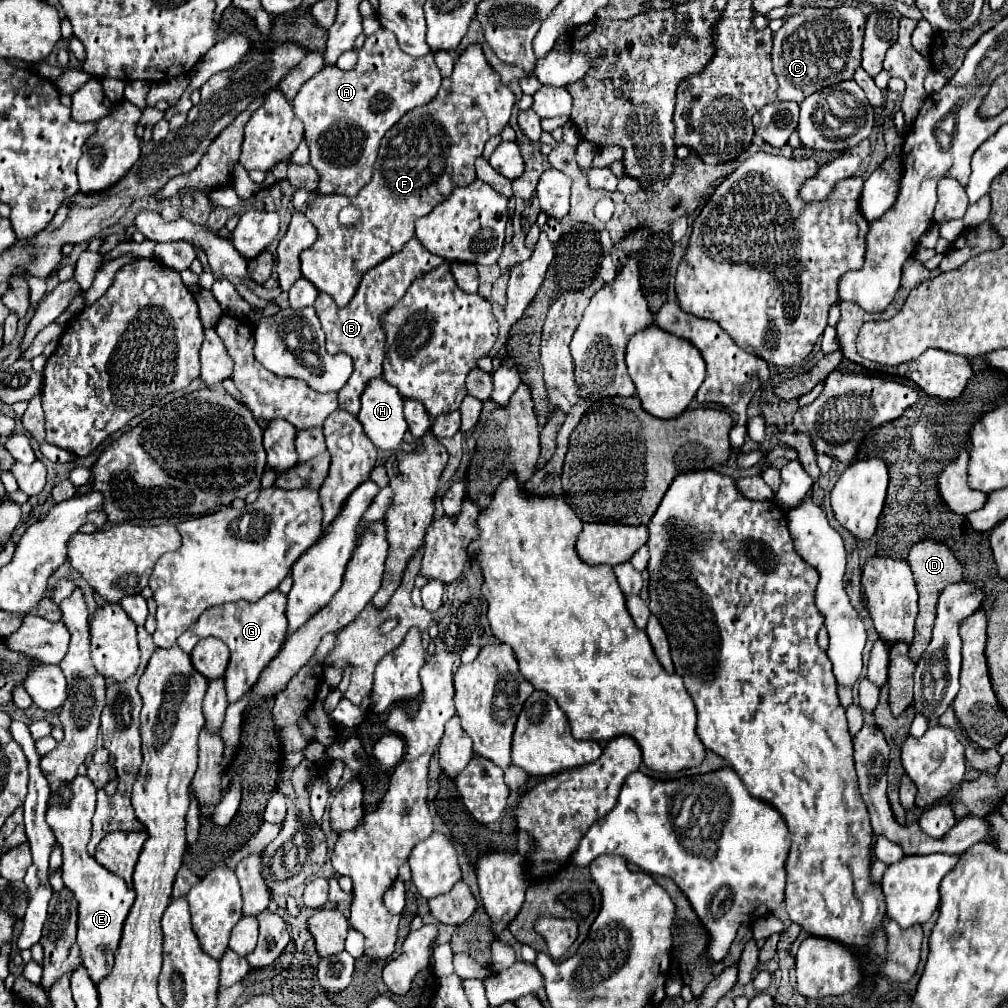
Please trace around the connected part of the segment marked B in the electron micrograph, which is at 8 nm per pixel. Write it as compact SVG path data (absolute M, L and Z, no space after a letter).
M411 238L403 246L401 252L385 258L375 268L371 268L363 274L357 294L345 308L337 308L335 300L329 294L319 292L319 296L315 300L315 310L319 314L319 320L321 320L325 336L327 336L327 352L331 356L349 354L353 358L353 366L355 366L347 384L339 390L339 408L343 408L351 414L359 412L359 396L361 396L363 388L367 386L367 382L371 378L381 376L381 364L385 358L385 344L387 344L385 328L383 328L385 314L397 302L403 300L403 296L407 294L407 288L411 286L413 280L421 278L423 274L435 270L441 264L443 264L443 258L425 250L417 238Z

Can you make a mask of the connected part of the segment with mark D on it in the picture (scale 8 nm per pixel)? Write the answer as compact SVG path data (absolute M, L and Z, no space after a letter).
M921 540L915 546L911 546L907 562L913 570L917 592L919 592L919 614L917 614L917 620L915 620L915 638L909 646L909 658L913 662L917 662L921 658L923 650L927 648L929 640L931 640L931 628L933 628L933 620L935 620L937 598L947 584L961 580L961 562L957 560L957 556L953 554L953 550L947 544L935 542L935 540Z

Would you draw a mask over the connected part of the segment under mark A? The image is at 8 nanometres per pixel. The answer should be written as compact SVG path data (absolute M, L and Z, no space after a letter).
M377 30L357 50L357 64L345 72L325 66L307 80L293 100L293 112L305 124L305 138L311 150L311 166L321 176L317 192L355 196L371 182L379 142L399 118L417 106L431 102L441 86L441 72L433 54L413 58L399 50L395 34Z

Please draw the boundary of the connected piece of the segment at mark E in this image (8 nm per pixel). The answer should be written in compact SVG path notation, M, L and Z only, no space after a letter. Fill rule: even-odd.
M77 776L71 782L67 782L67 790L71 792L69 800L63 800L59 792L51 794L47 802L45 820L63 848L63 882L79 900L77 944L81 948L81 964L87 968L89 978L95 984L99 984L113 968L113 954L119 948L123 924L131 910L131 902L135 900L135 892L127 888L127 884L119 876L103 870L103 866L99 866L95 858L87 854L97 788L87 776Z

